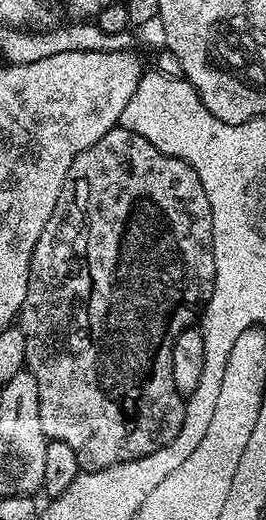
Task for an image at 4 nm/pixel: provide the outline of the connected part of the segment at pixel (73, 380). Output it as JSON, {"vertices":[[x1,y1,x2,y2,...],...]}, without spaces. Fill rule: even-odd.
{"vertices":[[121,125,105,132,105,136,101,136,93,148,81,152,77,160,73,160,73,168,69,168,69,176,65,176,65,184,61,184,61,196,57,196,53,216,49,216,37,240,37,248,33,248,29,284,23,307,19,309,17,325,25,336,25,369,37,382,41,428,50,441,69,444,69,448,77,452,80,471,104,470,113,464,144,458,146,454,165,448,174,440,177,432,181,432,187,411,184,395,178,394,173,384,173,340,177,340,183,330,196,325,207,301,213,296,214,287,215,261,209,196,205,196,205,188,201,188,201,180,189,163,171,154,162,154,153,148,153,144,149,144,149,140,145,140,145,136,129,132]]}

